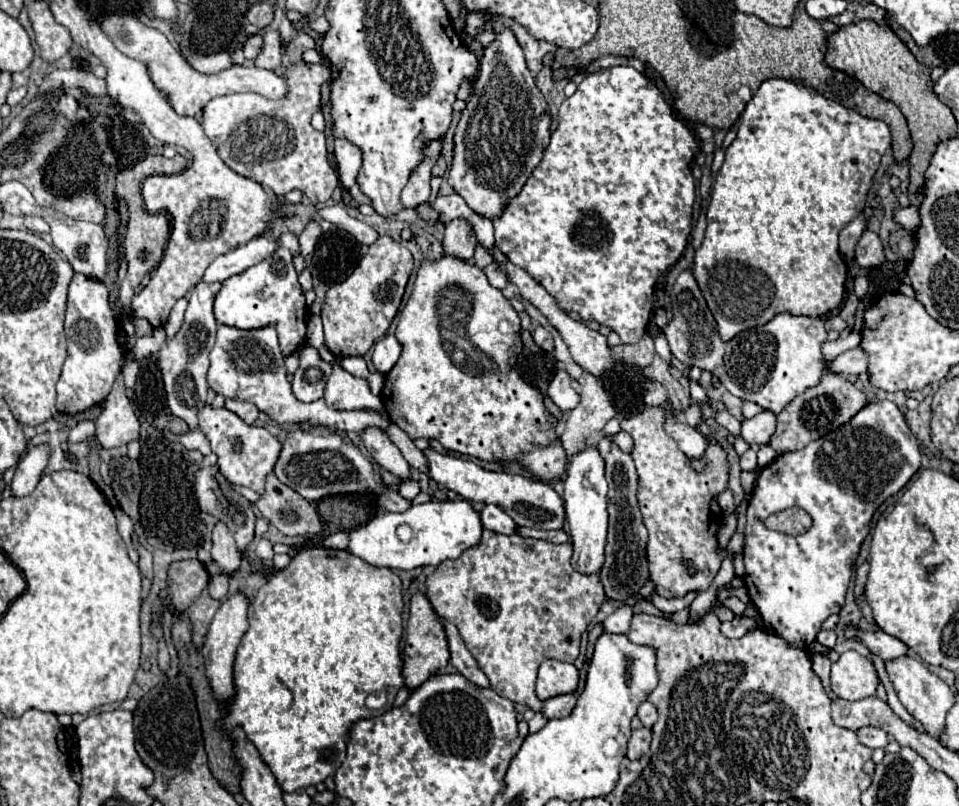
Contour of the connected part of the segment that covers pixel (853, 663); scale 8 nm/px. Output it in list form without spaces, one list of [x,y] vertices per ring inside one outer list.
[[[848,650],[840,654],[838,662],[832,662],[830,686],[838,698],[862,700],[876,692],[878,674],[868,658]]]

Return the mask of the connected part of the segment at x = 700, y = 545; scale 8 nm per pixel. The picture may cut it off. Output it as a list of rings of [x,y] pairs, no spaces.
[[[644,408],[638,414],[624,418],[620,426],[634,438],[632,460],[638,472],[638,504],[644,526],[648,528],[646,552],[650,580],[654,582],[658,596],[678,598],[690,590],[708,590],[726,558],[726,552],[716,552],[716,534],[722,520],[716,498],[728,480],[728,466],[722,446],[710,444],[706,452],[706,468],[698,474],[690,470],[688,458],[664,432],[662,422],[662,408]]]

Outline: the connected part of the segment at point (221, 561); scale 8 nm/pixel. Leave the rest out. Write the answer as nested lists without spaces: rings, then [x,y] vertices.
[[[216,522],[212,530],[212,560],[226,574],[234,574],[242,564],[242,554],[238,554],[236,542],[224,522]]]

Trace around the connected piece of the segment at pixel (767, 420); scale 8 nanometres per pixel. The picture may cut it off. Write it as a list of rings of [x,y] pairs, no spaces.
[[[764,410],[760,414],[756,414],[754,418],[748,418],[742,422],[742,428],[740,428],[740,436],[750,444],[768,444],[770,438],[774,434],[774,414]]]

